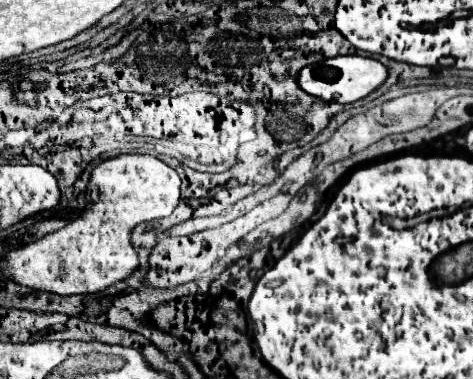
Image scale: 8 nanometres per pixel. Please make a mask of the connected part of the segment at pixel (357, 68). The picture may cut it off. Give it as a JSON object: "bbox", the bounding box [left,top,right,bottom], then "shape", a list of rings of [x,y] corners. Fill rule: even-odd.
{"bbox":[298,55,388,103],"shape":[[[342,55],[342,57],[332,57],[316,65],[308,65],[300,71],[298,83],[300,87],[324,101],[338,101],[338,103],[354,103],[358,99],[364,99],[372,91],[376,91],[384,81],[388,79],[388,69],[372,59],[372,57],[362,57],[362,55]]]}

